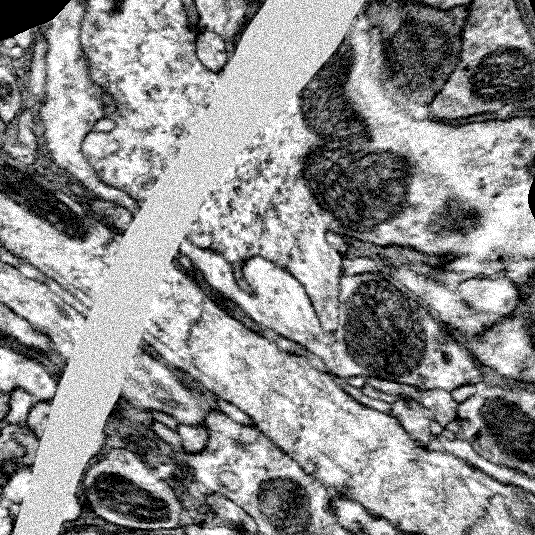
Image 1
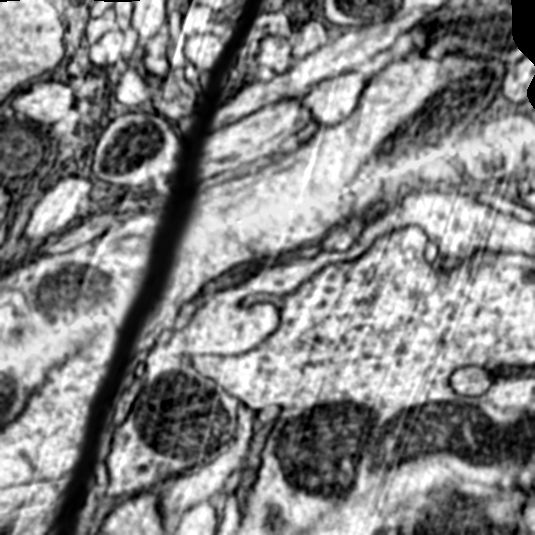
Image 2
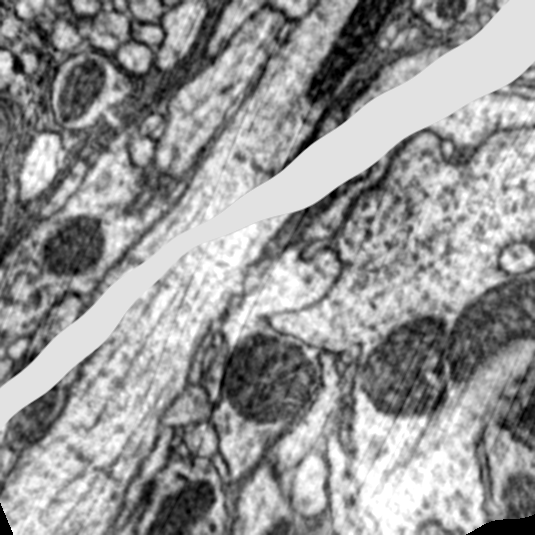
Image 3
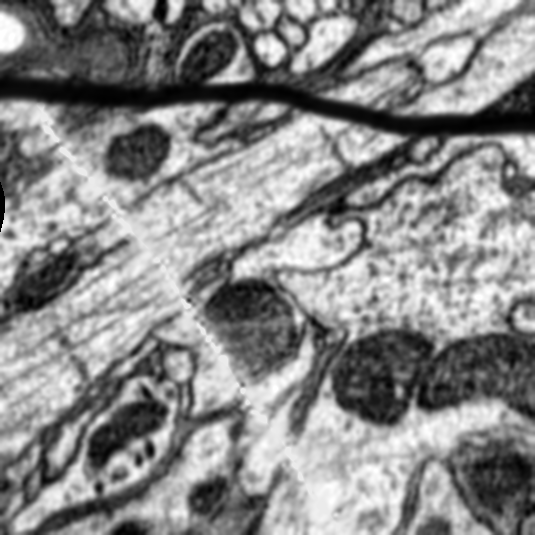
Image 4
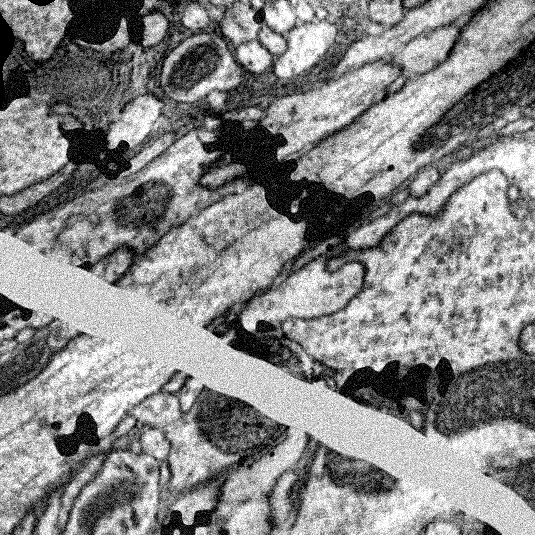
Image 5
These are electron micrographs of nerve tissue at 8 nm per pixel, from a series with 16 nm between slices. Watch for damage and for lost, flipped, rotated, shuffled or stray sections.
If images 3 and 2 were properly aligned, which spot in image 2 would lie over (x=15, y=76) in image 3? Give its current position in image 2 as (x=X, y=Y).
(x=68, y=114)

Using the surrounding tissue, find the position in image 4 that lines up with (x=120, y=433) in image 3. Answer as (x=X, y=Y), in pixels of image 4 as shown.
(x=109, y=330)

